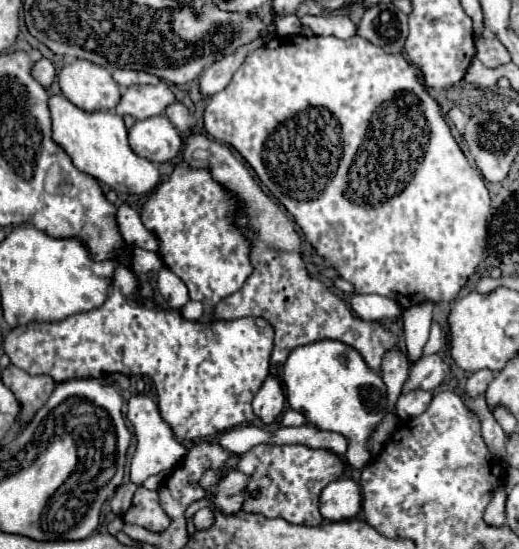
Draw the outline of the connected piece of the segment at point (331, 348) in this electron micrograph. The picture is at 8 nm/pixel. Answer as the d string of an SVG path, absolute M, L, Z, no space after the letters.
M318 340L298 346L284 362L284 390L292 410L306 416L308 424L320 430L334 430L348 438L346 462L362 468L370 460L366 442L384 416L386 388L378 372L374 372L362 354L340 340Z

